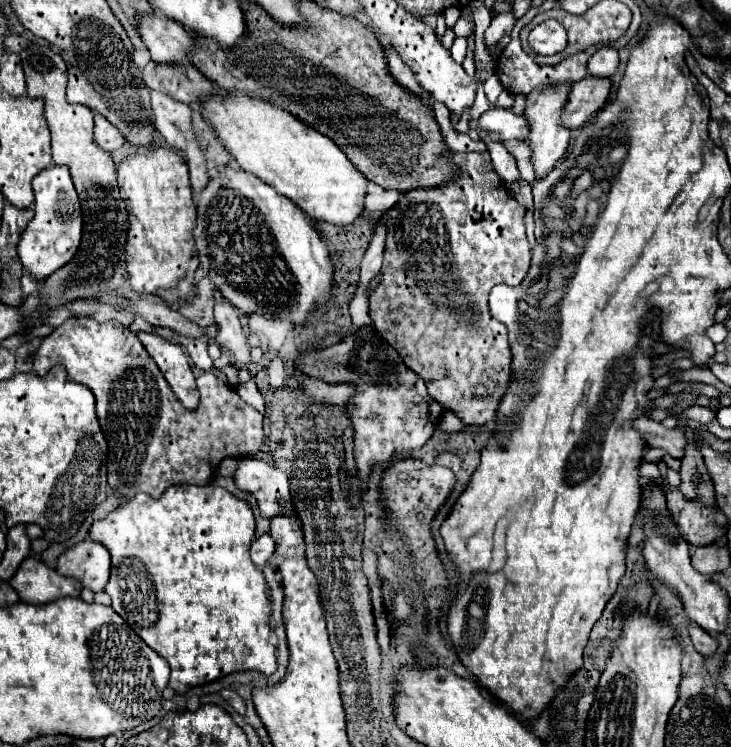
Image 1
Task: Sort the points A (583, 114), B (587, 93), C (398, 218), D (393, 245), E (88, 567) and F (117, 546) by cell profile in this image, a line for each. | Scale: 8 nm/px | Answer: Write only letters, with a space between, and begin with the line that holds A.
A B
C D
E
F

